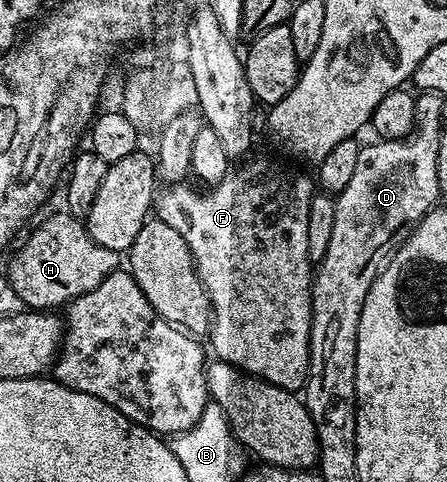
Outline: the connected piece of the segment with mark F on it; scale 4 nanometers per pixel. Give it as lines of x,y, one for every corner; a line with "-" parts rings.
252,160
244,164
240,169
229,171
217,184
211,185
208,192
199,192
191,188
188,182
170,184
159,189
154,200
155,219
166,222
166,226
174,226
182,238
186,238
186,246
192,255
192,261
196,267
198,278
206,290
206,294
212,303
212,331
210,341
215,359
224,360
227,364
233,364
241,368
250,376
261,376
266,382
274,386
286,389
287,392
299,393
308,381
308,355
310,354
310,342
312,341
312,281
314,279
314,264
308,258
308,243
306,242
306,218
310,214
310,202
314,195
314,180
304,172
291,172
280,164
271,164
268,160

